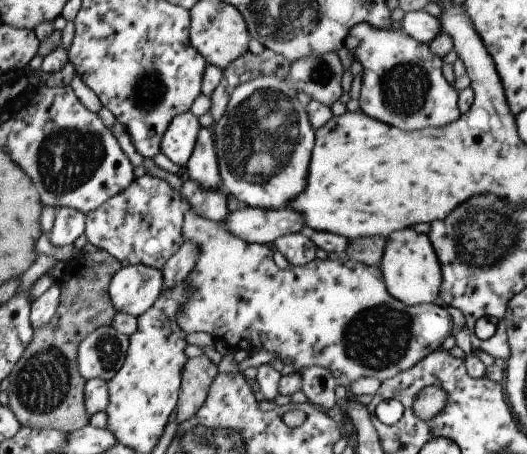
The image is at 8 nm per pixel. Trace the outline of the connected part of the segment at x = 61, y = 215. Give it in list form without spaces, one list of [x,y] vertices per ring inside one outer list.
[[[66,206],[56,208],[55,218],[47,237],[56,247],[73,243],[85,228],[85,214]]]

